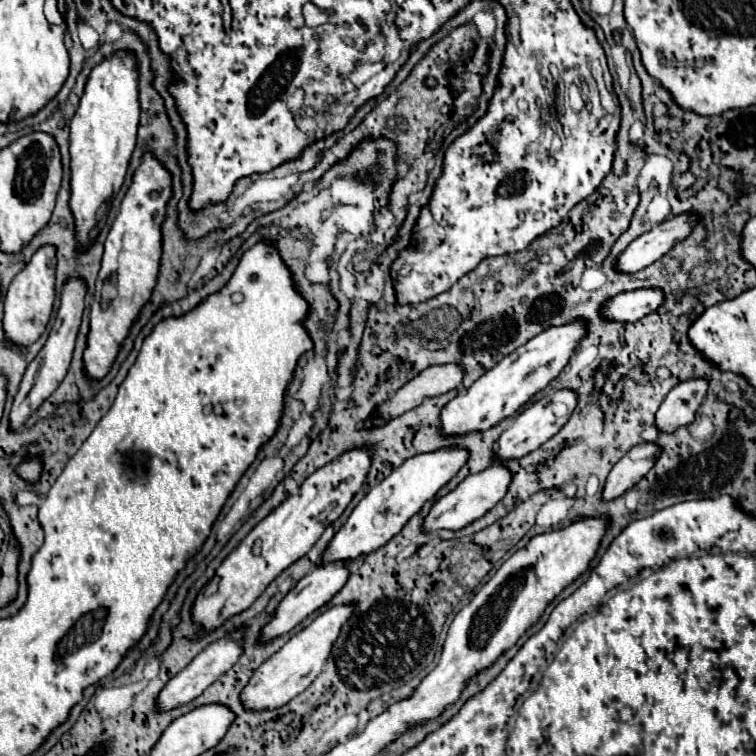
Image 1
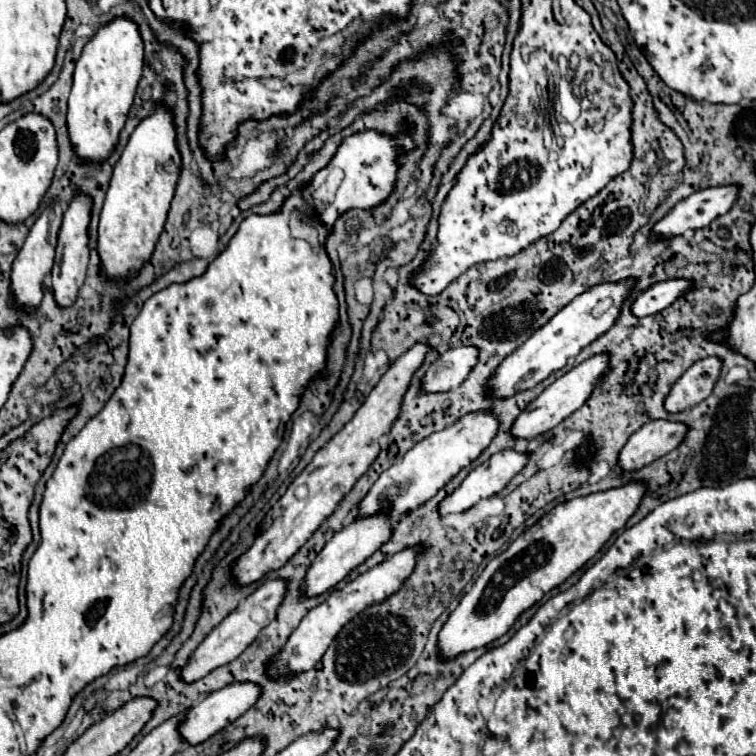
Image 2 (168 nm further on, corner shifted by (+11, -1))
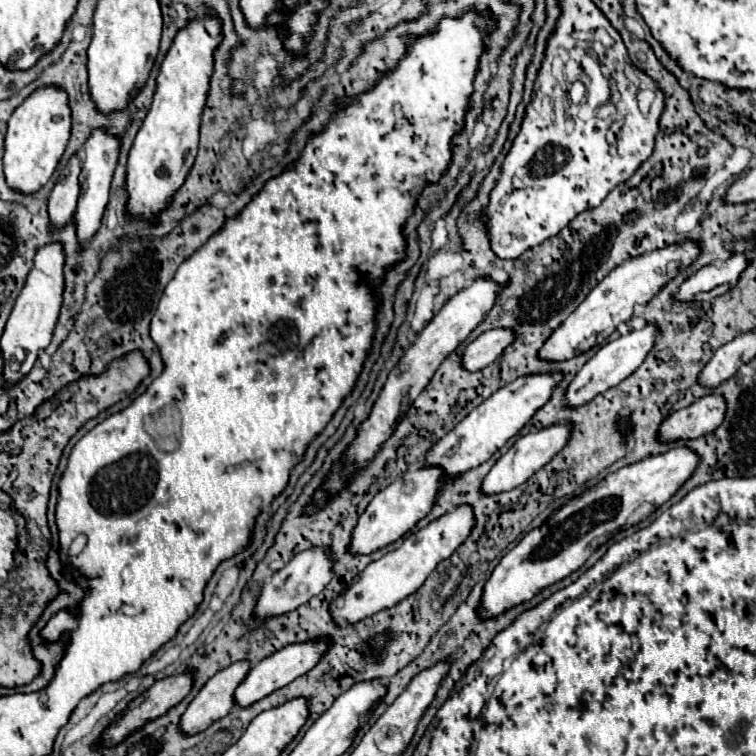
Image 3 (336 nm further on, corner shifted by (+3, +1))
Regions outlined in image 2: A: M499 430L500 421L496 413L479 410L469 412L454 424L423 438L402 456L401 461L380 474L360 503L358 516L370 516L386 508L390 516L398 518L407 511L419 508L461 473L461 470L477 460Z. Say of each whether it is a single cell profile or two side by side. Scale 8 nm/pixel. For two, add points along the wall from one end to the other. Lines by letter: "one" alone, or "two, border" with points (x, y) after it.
A: one

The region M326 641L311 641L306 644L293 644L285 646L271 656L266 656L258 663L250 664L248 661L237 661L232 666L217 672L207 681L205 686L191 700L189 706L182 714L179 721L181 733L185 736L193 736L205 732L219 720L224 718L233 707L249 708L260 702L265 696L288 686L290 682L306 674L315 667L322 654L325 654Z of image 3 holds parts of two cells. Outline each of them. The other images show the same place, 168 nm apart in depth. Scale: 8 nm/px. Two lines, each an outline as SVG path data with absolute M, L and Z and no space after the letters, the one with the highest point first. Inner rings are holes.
M311 641L306 644L293 644L285 646L285 648L278 650L271 656L266 656L258 663L251 664L249 672L245 675L245 678L234 691L233 700L236 707L249 708L249 706L260 702L265 696L269 696L273 692L288 686L290 682L306 674L315 667L322 654L325 654L327 647L326 641Z
M237 661L212 676L182 714L179 721L181 733L185 736L200 734L229 714L236 707L234 691L250 667L248 661Z

